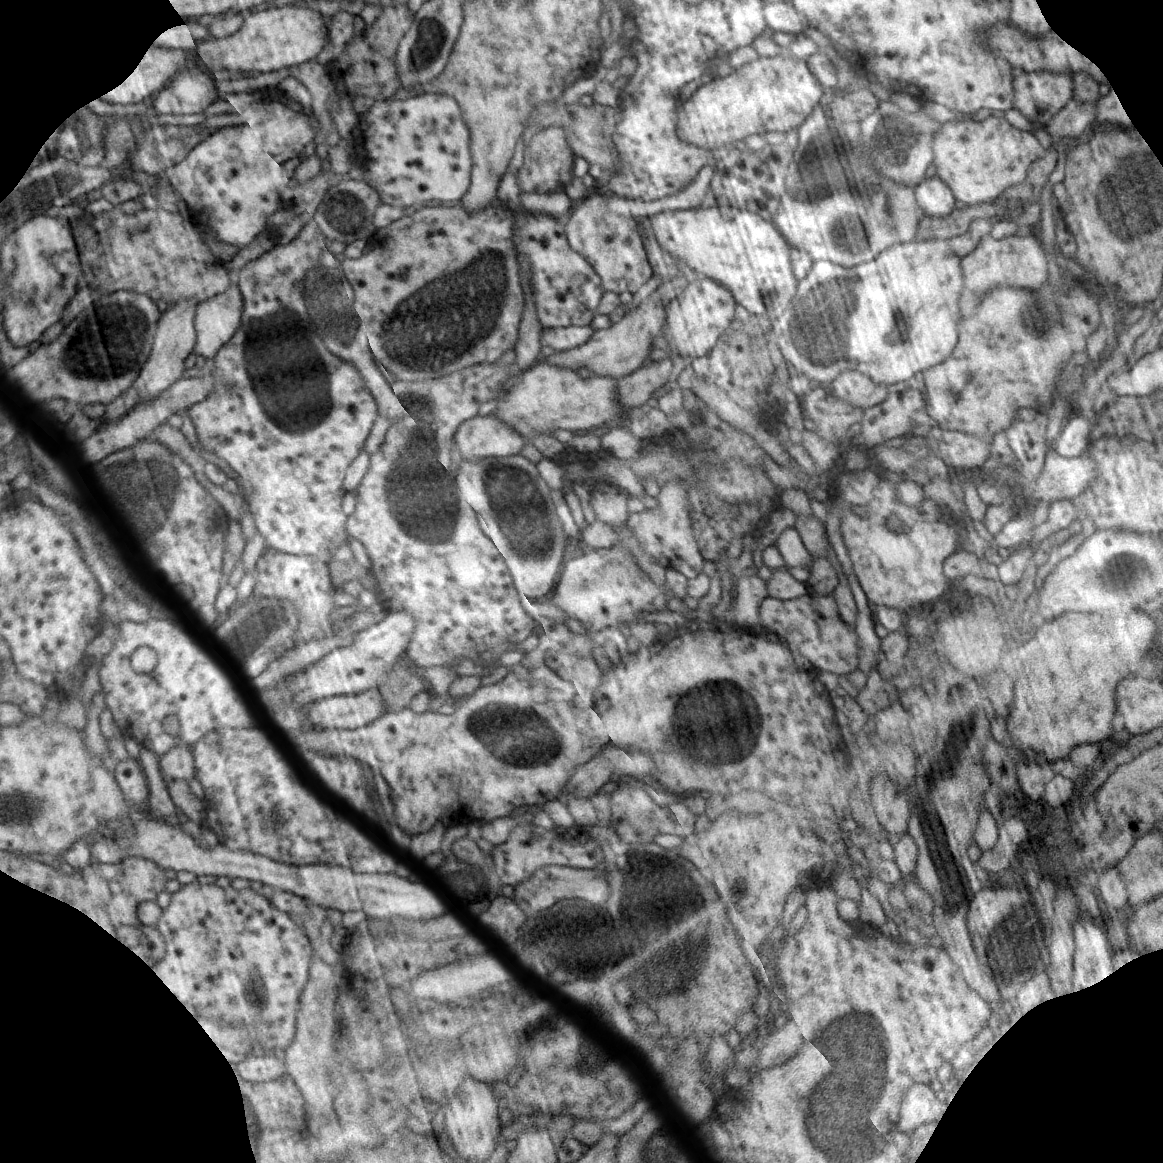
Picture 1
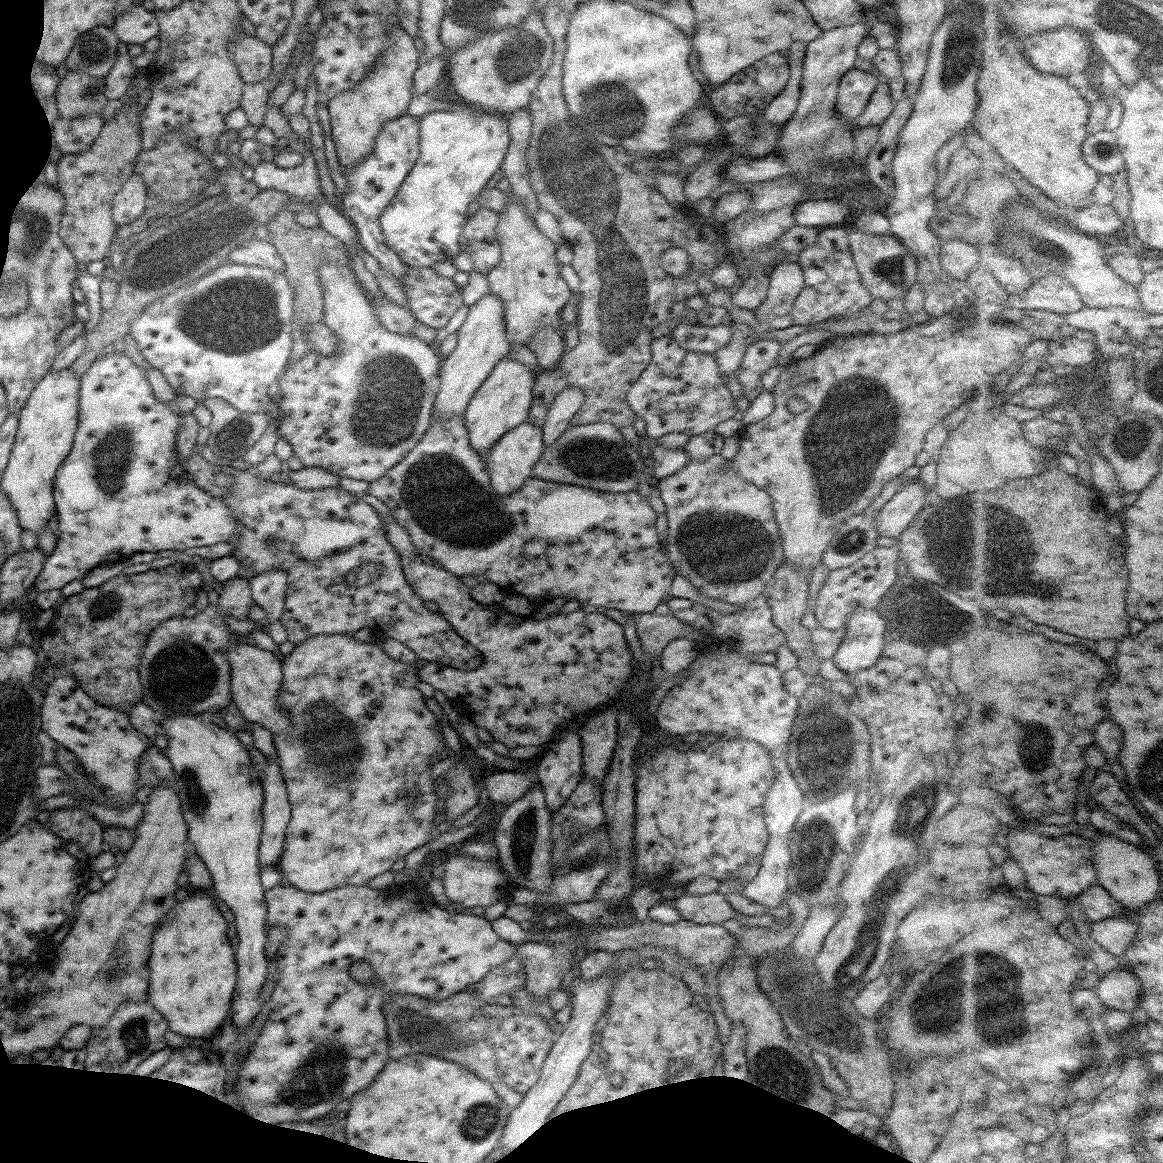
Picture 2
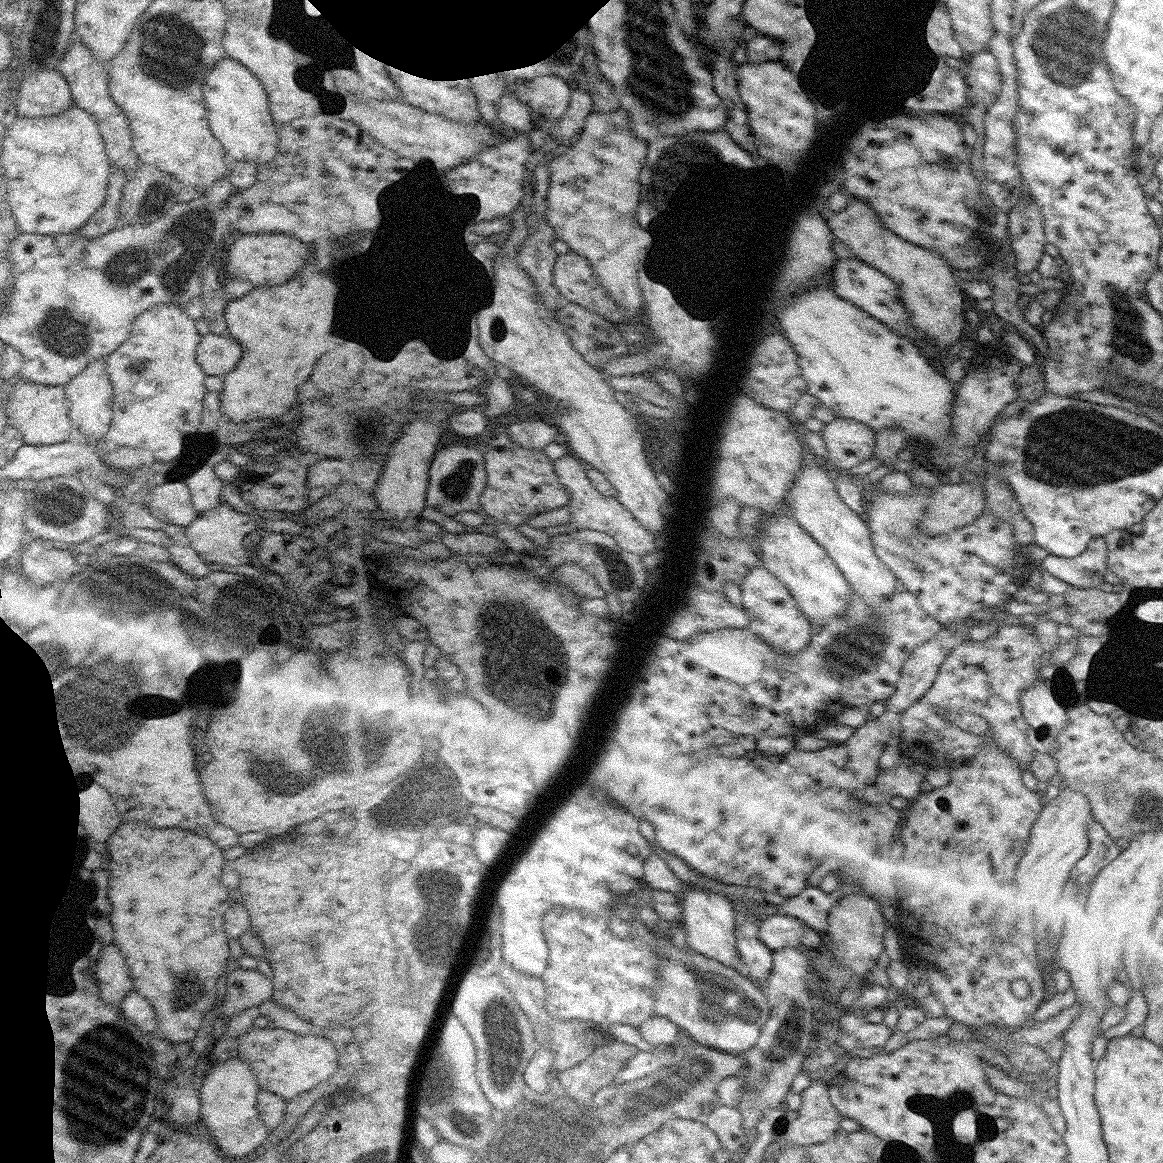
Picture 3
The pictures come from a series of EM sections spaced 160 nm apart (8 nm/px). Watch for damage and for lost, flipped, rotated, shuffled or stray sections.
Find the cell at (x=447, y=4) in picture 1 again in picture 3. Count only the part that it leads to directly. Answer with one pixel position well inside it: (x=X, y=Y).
(x=1157, y=288)

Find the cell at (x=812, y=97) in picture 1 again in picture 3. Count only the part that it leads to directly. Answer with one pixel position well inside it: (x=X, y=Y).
(x=933, y=301)

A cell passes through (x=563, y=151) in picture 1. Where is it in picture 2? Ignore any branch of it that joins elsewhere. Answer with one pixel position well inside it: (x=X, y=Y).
(x=303, y=250)

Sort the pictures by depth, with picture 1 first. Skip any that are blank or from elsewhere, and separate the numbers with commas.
1, 2, 3

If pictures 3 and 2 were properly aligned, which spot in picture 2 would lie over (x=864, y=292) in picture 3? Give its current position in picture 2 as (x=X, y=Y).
(x=414, y=151)

